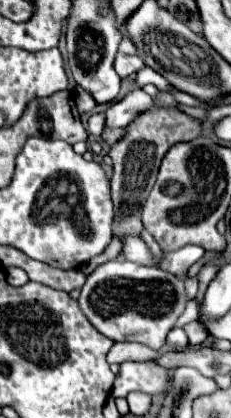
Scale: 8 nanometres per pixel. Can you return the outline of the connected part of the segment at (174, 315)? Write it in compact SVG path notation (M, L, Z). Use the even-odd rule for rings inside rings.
M130 261L100 265L84 283L80 309L88 321L112 341L136 341L154 351L164 347L168 331L176 325L186 307L184 281L156 267L142 267Z

